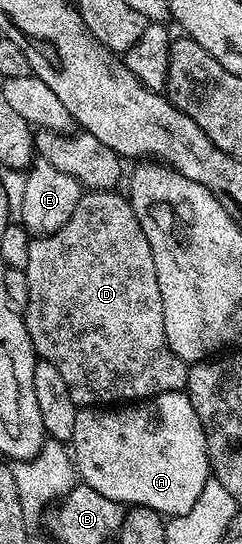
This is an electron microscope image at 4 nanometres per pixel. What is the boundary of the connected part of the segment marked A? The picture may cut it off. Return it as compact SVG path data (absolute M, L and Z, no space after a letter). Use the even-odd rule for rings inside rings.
M185 390L169 391L154 399L118 405L113 409L79 409L68 447L72 452L77 478L83 484L112 501L130 507L147 507L158 511L163 517L188 513L188 509L196 505L196 497L200 497L206 480L212 475L206 452L206 435Z

